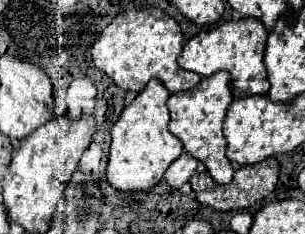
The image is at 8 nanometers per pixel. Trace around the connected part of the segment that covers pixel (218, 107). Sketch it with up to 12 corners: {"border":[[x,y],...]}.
{"border":[[227,71],[169,97],[169,131],[217,183],[233,179]]}

